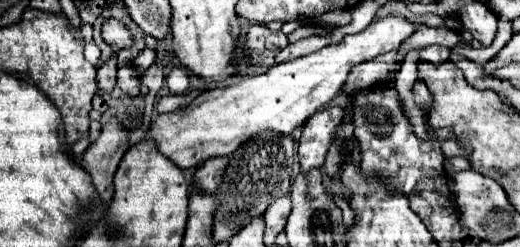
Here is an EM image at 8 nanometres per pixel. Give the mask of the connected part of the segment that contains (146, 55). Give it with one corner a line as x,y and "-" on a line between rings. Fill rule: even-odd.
144,48
138,56
136,56
136,60
134,60
134,66
138,68
138,70
146,70
148,66
152,66
154,64
154,60
156,60
156,52
152,50
152,48

